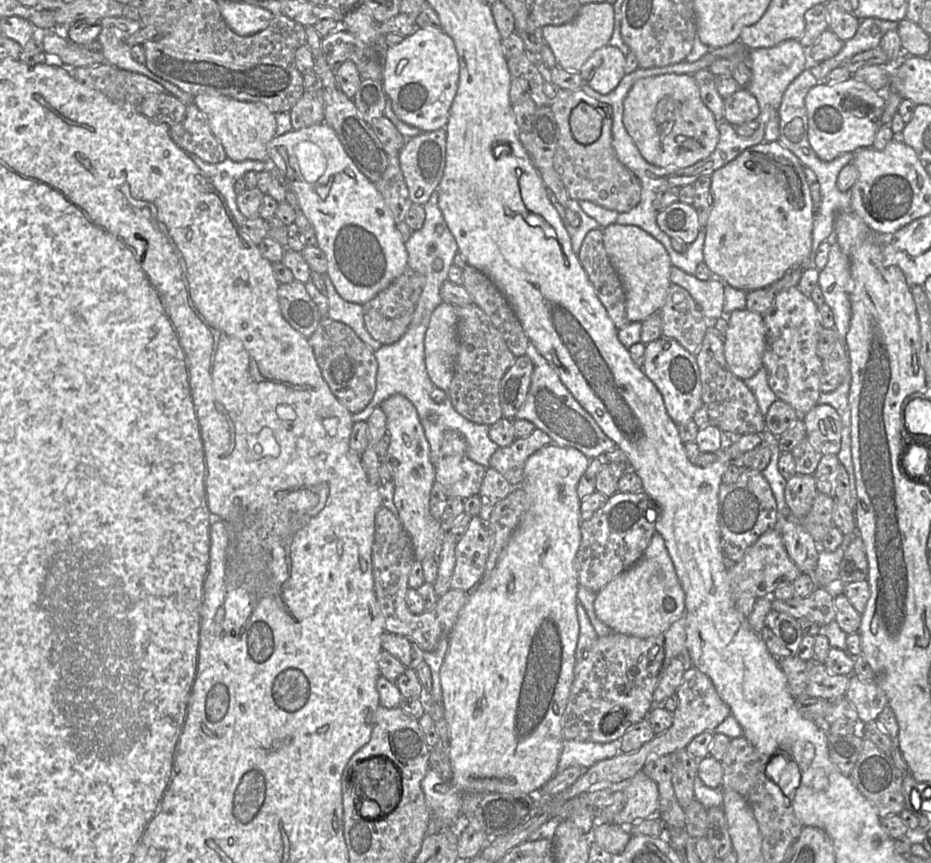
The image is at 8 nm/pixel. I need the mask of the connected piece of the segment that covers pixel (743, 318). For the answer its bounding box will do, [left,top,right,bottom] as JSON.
[723,308,766,380]

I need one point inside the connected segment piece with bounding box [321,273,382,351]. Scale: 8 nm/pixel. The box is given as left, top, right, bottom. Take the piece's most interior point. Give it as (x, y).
(349, 313)

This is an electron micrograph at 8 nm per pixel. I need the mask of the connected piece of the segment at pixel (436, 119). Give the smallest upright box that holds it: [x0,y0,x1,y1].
[382,27,459,132]

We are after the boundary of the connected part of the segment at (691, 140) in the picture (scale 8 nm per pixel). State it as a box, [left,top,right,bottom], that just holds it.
[623,74,720,167]

